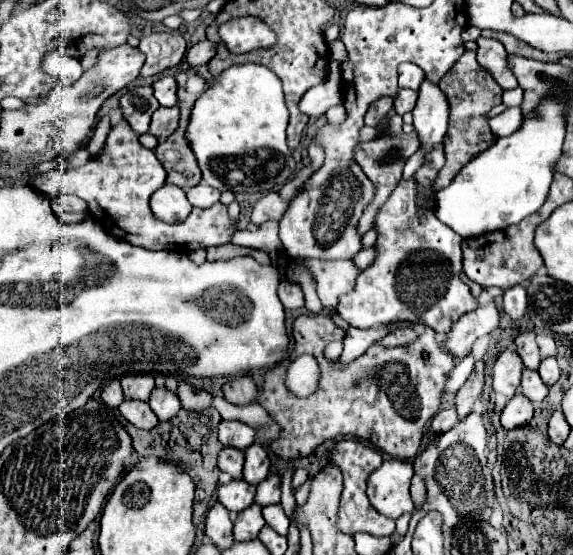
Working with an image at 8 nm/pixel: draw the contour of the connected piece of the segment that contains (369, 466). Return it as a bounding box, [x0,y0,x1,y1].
[328,440,394,536]

